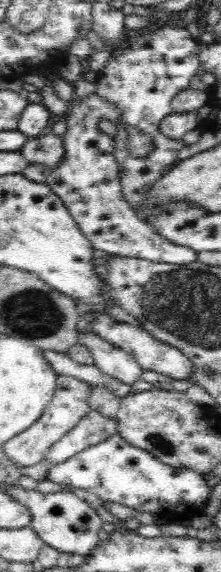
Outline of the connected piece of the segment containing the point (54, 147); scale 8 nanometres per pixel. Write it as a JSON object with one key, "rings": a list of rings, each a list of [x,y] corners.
{"rings":[[[49,129],[39,137],[28,138],[20,152],[29,165],[42,165],[52,171],[62,163],[66,155],[63,145],[63,138]]]}

